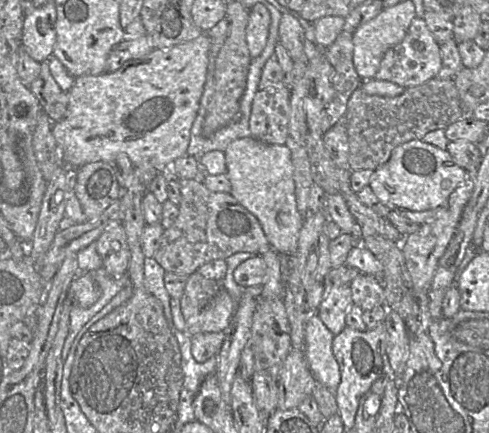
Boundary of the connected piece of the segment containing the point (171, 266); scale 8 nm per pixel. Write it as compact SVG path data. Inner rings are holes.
M180 179L181 202L179 216L172 225L166 229L161 238L159 249L154 259L168 273L191 276L198 269L214 260L225 260L240 252L262 255L272 249L259 223L258 219L244 208L229 193L212 192L203 183L202 179Z

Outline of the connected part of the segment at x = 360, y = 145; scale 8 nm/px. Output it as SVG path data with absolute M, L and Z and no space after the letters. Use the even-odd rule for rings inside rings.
M435 77L424 84L406 88L396 97L369 95L359 87L350 96L343 122L349 142L349 170L375 170L385 164L392 151L411 140L421 140L427 133L445 129L464 117L463 105L454 79Z

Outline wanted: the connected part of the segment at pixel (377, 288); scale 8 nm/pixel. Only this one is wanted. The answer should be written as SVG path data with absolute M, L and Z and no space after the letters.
M360 274L349 284L353 304L363 311L372 310L379 306L386 306L383 285L374 277Z

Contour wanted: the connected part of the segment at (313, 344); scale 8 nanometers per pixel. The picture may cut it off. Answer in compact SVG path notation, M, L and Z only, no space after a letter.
M316 313L305 325L305 355L309 369L333 394L341 381L339 365L332 351L334 335Z

